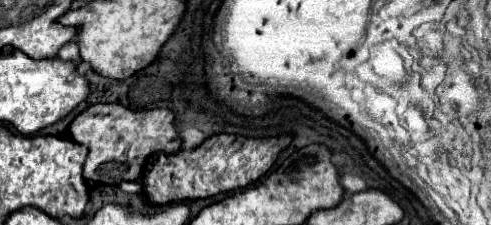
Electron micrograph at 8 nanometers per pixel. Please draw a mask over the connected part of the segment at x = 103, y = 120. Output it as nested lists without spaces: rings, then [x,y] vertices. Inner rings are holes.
[[[93,104],[71,122],[69,132],[75,142],[89,148],[83,176],[95,184],[119,186],[121,180],[141,180],[149,156],[181,150],[175,114],[169,108],[131,110],[123,104]]]

